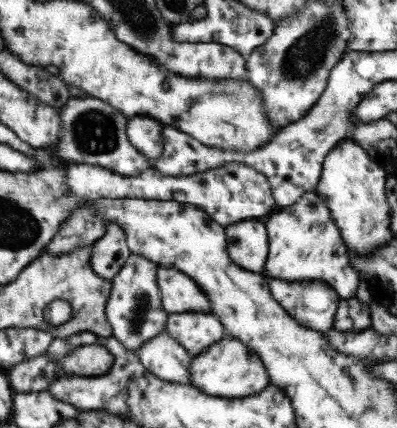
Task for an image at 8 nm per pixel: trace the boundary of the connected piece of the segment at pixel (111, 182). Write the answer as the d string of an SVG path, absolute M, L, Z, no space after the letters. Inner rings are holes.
M69 164L65 168L67 191L65 194L95 200L97 198L137 198L139 200L176 201L191 204L203 210L222 227L248 218L261 218L275 209L269 192L269 181L261 172L243 164L225 164L215 170L189 176L167 176L155 172L150 166L137 176L125 177L97 166Z

